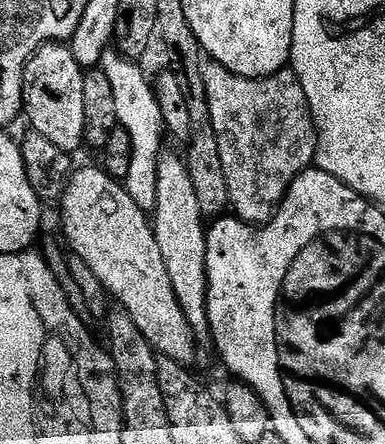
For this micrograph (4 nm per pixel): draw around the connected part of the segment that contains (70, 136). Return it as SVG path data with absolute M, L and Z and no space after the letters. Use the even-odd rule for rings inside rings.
M47 42L26 61L26 69L22 72L22 104L24 118L30 121L30 130L40 132L47 140L52 140L56 148L73 155L74 150L83 149L86 133L84 132L84 80L86 75L80 64L76 64L76 56L72 56L69 45L60 42Z

